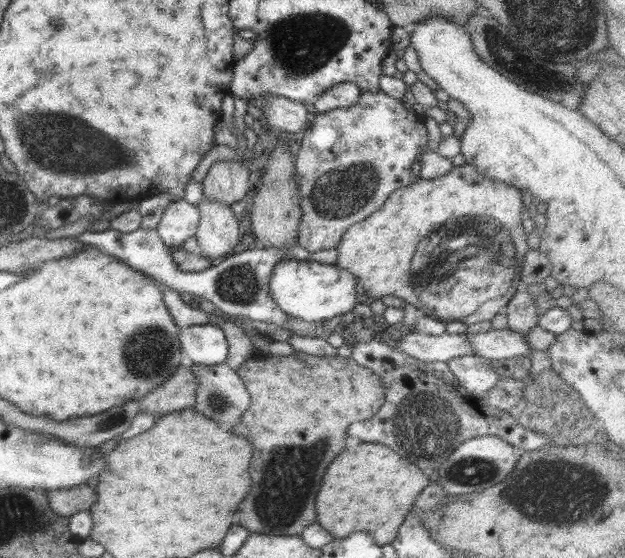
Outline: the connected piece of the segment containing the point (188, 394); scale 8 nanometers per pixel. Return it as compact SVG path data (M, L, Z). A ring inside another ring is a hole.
M180 363L180 366L176 366L176 370L170 374L170 378L166 379L164 384L154 388L137 400L138 412L152 414L158 419L163 414L170 414L187 408L192 409L195 402L196 387L197 382L195 376L190 372L187 363Z

